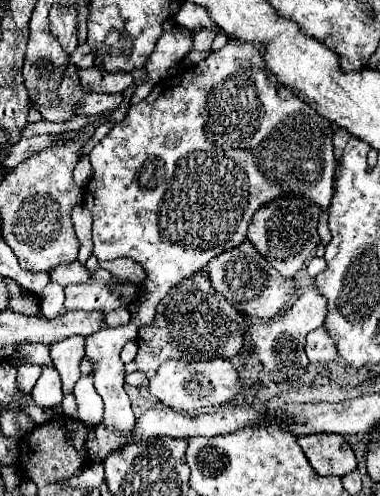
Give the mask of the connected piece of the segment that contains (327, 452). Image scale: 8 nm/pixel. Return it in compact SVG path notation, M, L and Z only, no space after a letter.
M302 435L298 443L318 475L344 477L358 465L352 447L342 435Z

